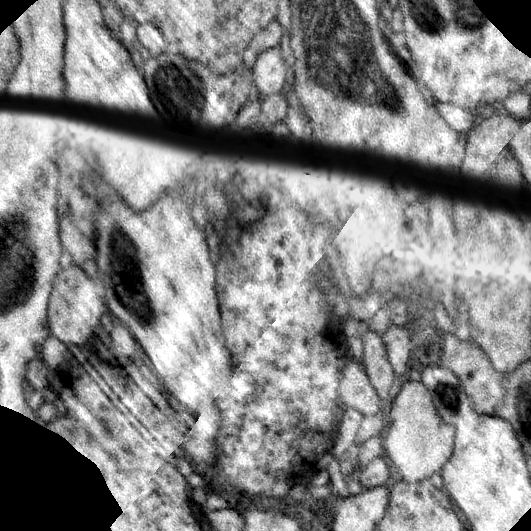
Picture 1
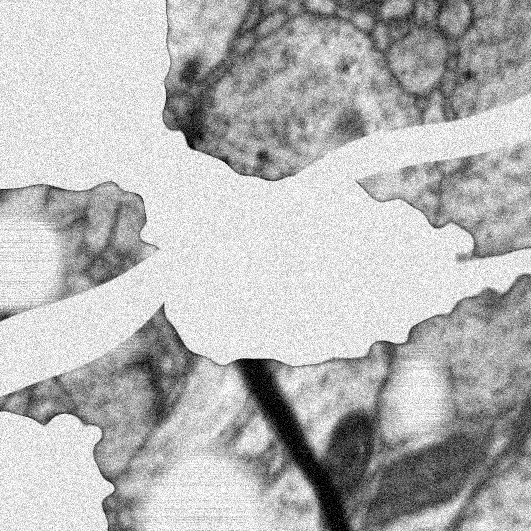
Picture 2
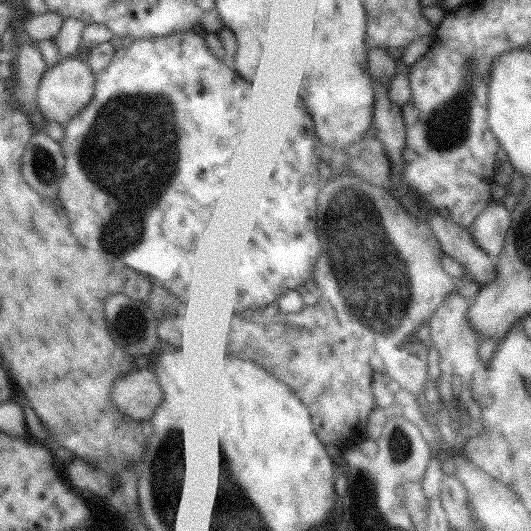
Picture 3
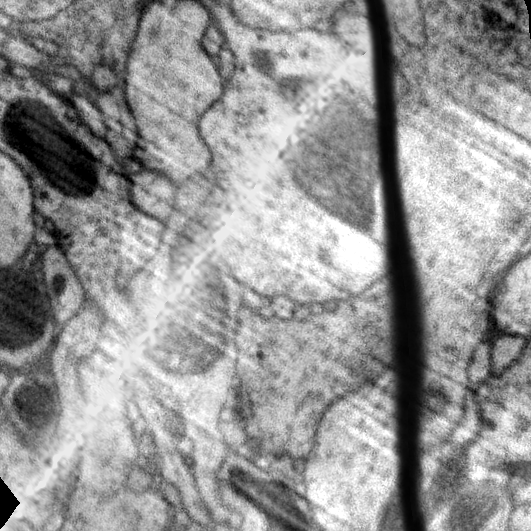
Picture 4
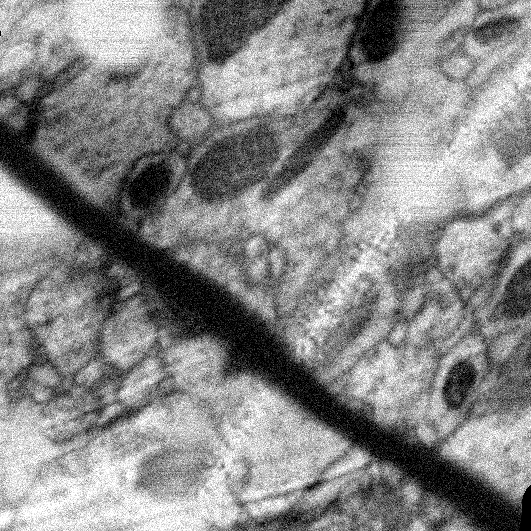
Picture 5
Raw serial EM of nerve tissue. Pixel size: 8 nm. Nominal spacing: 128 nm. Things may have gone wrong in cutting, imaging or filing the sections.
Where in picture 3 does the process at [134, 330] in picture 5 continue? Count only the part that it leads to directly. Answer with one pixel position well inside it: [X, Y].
[65, 90]

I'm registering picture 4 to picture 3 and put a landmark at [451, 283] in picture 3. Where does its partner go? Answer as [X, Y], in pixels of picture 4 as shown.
[122, 329]

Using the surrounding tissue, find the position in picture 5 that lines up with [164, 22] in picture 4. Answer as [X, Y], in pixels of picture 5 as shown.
[268, 512]

